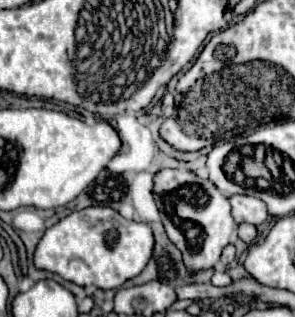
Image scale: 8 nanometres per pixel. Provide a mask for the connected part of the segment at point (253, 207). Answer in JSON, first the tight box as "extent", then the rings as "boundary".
{"extent":[230,196,270,226],"boundary":[[[230,196],[230,206],[232,206],[232,218],[236,224],[248,222],[248,224],[260,226],[270,216],[266,210],[266,204],[260,198],[252,198],[252,196]]]}

